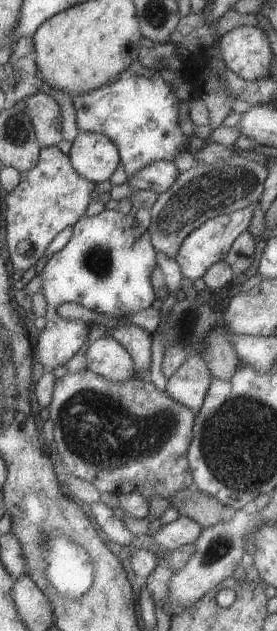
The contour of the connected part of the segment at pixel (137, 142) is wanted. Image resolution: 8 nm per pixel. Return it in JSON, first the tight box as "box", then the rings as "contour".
{"box":[72,72,189,177],"contour":[[[155,72],[152,76],[122,75],[120,79],[94,91],[72,96],[72,104],[76,114],[76,128],[78,131],[104,134],[115,145],[121,161],[121,166],[129,177],[151,163],[159,161],[173,162],[175,156],[187,150],[189,137],[185,136],[177,125],[177,96],[173,88]]]}

